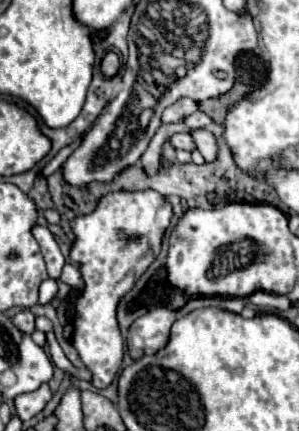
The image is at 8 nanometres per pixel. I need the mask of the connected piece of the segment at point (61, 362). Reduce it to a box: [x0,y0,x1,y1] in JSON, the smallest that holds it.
[47,332,91,381]

